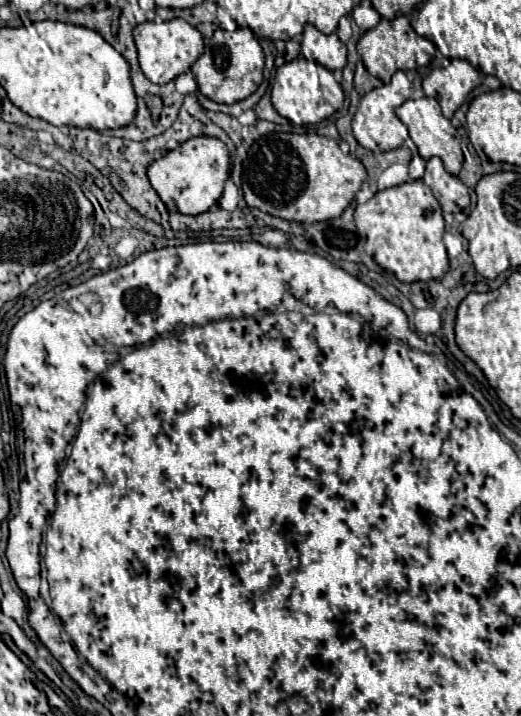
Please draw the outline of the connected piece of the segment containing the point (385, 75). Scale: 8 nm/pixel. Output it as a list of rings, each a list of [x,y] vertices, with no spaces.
[[[404,15],[396,17],[392,21],[382,19],[374,29],[366,31],[360,37],[356,49],[358,49],[358,55],[362,57],[368,73],[378,77],[382,83],[388,83],[396,71],[410,71],[410,69],[430,63],[430,59],[434,57],[434,51],[436,51],[432,41],[414,33],[408,17],[404,17]]]

